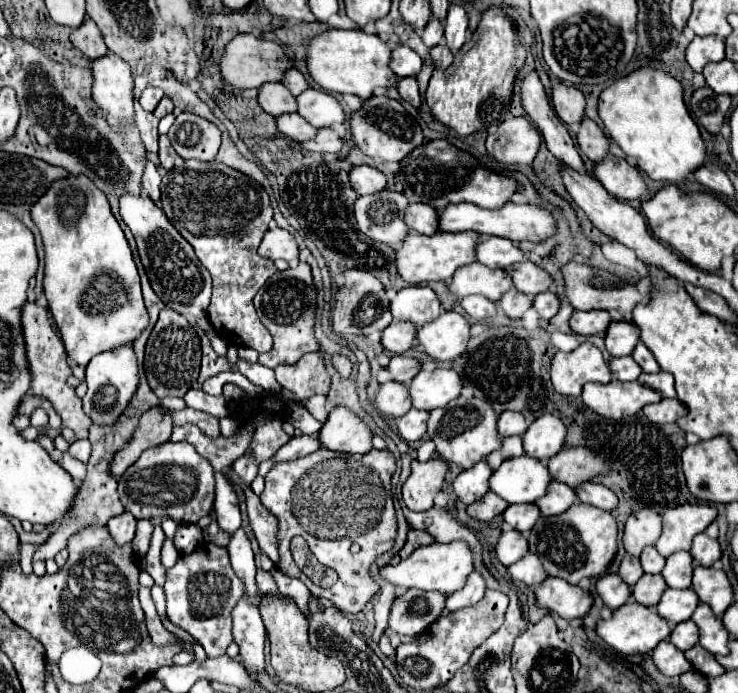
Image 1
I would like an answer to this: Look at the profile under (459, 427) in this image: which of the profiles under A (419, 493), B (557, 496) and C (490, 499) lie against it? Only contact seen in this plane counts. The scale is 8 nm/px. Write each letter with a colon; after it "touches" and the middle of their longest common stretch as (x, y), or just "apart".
A: touches (443, 460)
B: apart
C: apart

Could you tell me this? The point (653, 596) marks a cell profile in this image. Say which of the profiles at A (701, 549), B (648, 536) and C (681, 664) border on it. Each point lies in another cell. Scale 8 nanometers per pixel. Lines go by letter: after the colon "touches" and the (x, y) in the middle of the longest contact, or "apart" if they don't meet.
A: apart
B: apart
C: apart

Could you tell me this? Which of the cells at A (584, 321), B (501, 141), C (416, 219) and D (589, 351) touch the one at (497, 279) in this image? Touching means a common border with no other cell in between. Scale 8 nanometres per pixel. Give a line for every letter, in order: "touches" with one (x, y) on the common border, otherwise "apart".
A: apart
B: apart
C: apart
D: apart

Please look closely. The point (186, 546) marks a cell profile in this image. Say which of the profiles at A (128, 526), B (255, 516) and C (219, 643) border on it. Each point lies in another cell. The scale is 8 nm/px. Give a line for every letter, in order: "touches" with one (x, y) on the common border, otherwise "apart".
A: apart
B: apart
C: touches (192, 551)

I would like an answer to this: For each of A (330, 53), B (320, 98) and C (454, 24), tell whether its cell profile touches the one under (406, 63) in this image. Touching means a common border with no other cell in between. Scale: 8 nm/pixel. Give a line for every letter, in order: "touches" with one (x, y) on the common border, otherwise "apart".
A: touches (388, 62)
B: apart
C: apart

